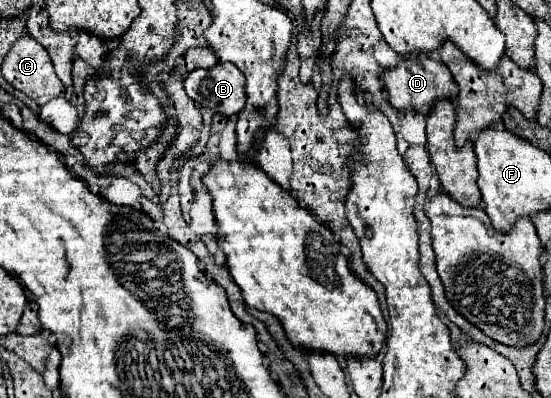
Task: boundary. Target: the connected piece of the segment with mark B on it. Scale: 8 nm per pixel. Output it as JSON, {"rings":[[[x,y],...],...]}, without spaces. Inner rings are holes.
{"rings":[[[218,63],[210,69],[194,69],[184,79],[184,89],[200,107],[226,117],[244,109],[244,75],[234,63]]]}

